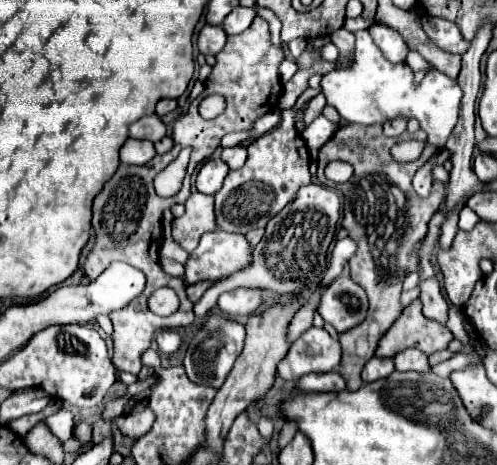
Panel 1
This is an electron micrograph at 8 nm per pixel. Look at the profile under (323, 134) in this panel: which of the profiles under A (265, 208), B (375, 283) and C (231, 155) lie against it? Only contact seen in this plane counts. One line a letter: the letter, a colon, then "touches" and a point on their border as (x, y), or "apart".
A: touches (304, 140)
B: touches (330, 137)
C: apart

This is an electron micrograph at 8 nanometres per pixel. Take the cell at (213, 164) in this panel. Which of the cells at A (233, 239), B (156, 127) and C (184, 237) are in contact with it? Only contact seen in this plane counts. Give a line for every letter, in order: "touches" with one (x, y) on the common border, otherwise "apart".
A: apart
B: apart
C: touches (204, 193)

